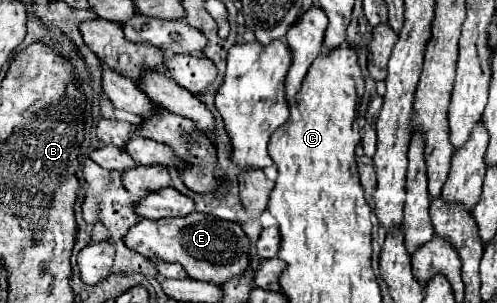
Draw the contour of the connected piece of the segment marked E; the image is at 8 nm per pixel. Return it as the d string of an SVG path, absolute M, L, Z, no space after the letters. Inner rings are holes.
M191 212L183 218L141 220L129 228L129 232L123 236L123 242L127 242L127 248L143 254L145 258L155 256L163 262L177 262L185 268L189 278L213 284L223 284L231 276L239 276L249 262L249 240L241 226L201 212Z

